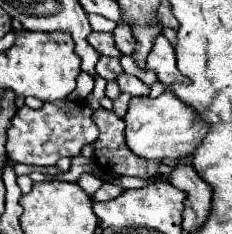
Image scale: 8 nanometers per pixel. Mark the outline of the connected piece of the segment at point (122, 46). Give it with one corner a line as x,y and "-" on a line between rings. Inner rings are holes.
118,23
118,27
114,29
114,41
116,41
116,49
122,55
132,55
138,45
138,41
134,39
134,35
130,31
130,25
126,25
126,23

